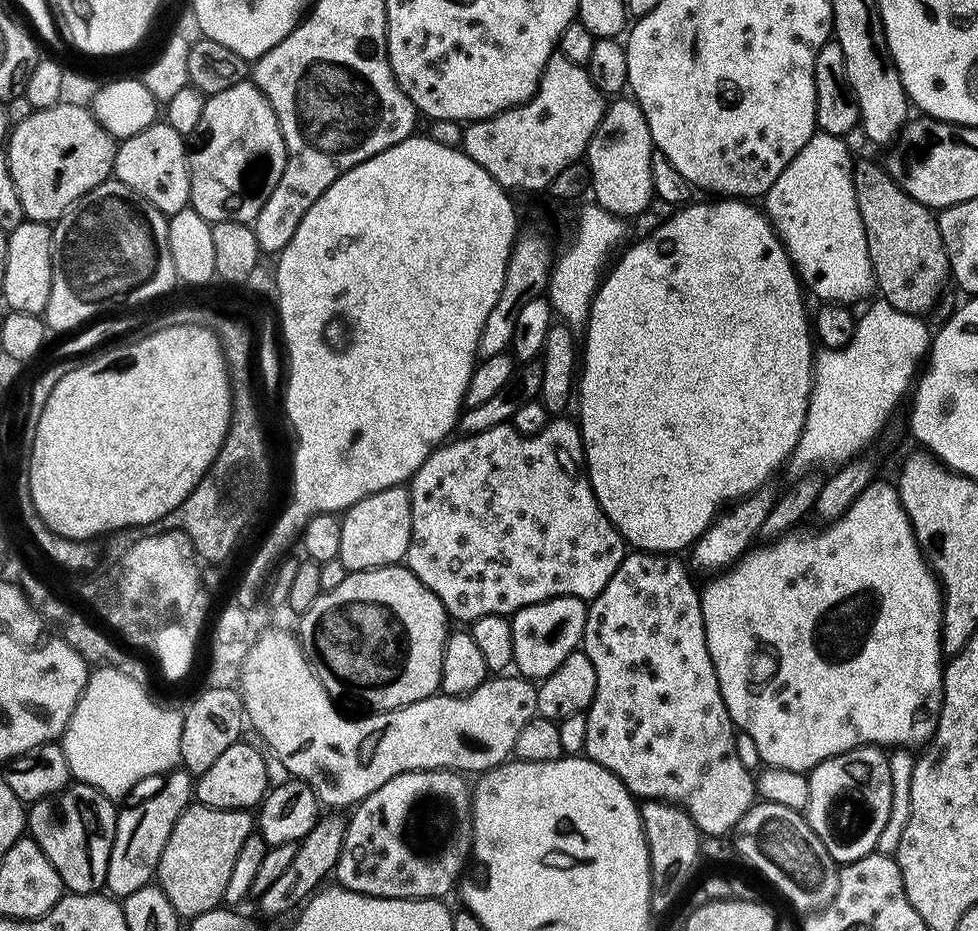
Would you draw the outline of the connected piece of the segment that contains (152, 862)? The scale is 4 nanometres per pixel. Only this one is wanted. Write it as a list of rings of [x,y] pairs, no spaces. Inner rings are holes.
[[[173,770],[163,777],[164,785],[153,796],[132,804],[129,808],[121,807],[116,817],[116,833],[114,846],[110,850],[110,866],[106,874],[106,888],[113,897],[126,898],[134,894],[142,886],[153,883],[156,867],[162,858],[162,850],[166,850],[166,842],[170,838],[170,830],[174,830],[174,822],[182,815],[194,800],[194,777],[183,770]]]

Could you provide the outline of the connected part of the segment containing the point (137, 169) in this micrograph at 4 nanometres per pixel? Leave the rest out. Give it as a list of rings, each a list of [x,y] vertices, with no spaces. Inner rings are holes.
[[[157,122],[119,141],[116,149],[114,165],[115,179],[121,180],[130,190],[134,190],[142,198],[146,198],[159,212],[172,217],[183,208],[189,207],[190,174],[188,173],[189,153],[184,152],[185,137],[178,134],[167,122]]]

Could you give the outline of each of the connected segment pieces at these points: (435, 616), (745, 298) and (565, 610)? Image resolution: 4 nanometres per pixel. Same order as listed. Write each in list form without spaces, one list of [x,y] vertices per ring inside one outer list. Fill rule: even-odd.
[[[389,564],[386,568],[350,572],[342,586],[321,592],[314,606],[303,612],[299,620],[298,639],[304,647],[304,656],[328,695],[337,701],[353,700],[377,713],[392,712],[395,708],[437,695],[450,617],[440,599],[408,567]]]
[[[712,198],[709,204],[696,204],[689,202],[673,214],[669,220],[664,220],[652,233],[648,240],[640,240],[633,248],[625,247],[619,253],[620,261],[612,268],[612,273],[605,275],[601,279],[600,287],[596,289],[596,297],[592,300],[590,314],[588,315],[588,326],[582,336],[582,371],[578,376],[578,404],[580,400],[580,420],[578,427],[580,436],[584,440],[584,462],[588,469],[588,480],[592,484],[592,489],[596,495],[596,500],[600,503],[601,510],[608,515],[608,521],[620,531],[621,536],[633,549],[642,552],[663,552],[665,554],[680,554],[691,549],[692,545],[699,540],[700,535],[712,525],[722,506],[729,502],[735,502],[745,496],[765,487],[769,483],[768,479],[776,471],[783,469],[787,465],[792,452],[796,448],[804,423],[806,422],[806,410],[808,409],[808,399],[812,393],[812,369],[814,367],[814,328],[810,323],[810,312],[804,309],[805,289],[802,287],[799,276],[796,275],[795,268],[792,267],[792,259],[784,248],[783,242],[776,237],[776,232],[772,224],[768,221],[767,215],[755,203],[744,198]]]
[[[573,596],[550,598],[534,606],[526,606],[512,613],[512,633],[514,634],[515,671],[525,680],[539,682],[545,680],[572,652],[581,647],[586,630],[588,604]]]

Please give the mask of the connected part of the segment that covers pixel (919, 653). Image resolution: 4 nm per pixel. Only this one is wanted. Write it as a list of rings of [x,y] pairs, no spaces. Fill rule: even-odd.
[[[891,483],[867,484],[862,494],[858,494],[854,503],[840,515],[839,520],[831,521],[821,532],[796,531],[800,530],[789,531],[771,542],[764,542],[768,544],[761,543],[753,547],[731,568],[713,575],[709,579],[712,581],[705,588],[703,585],[699,589],[706,646],[710,650],[710,658],[718,674],[718,686],[722,690],[722,698],[733,725],[739,731],[750,734],[761,761],[767,767],[785,768],[803,774],[817,768],[823,760],[831,760],[832,757],[849,752],[851,748],[860,748],[863,744],[883,746],[888,750],[916,750],[927,745],[936,729],[936,719],[944,697],[946,660],[940,643],[940,628],[944,625],[944,597],[940,591],[940,581],[920,553],[900,495]]]

